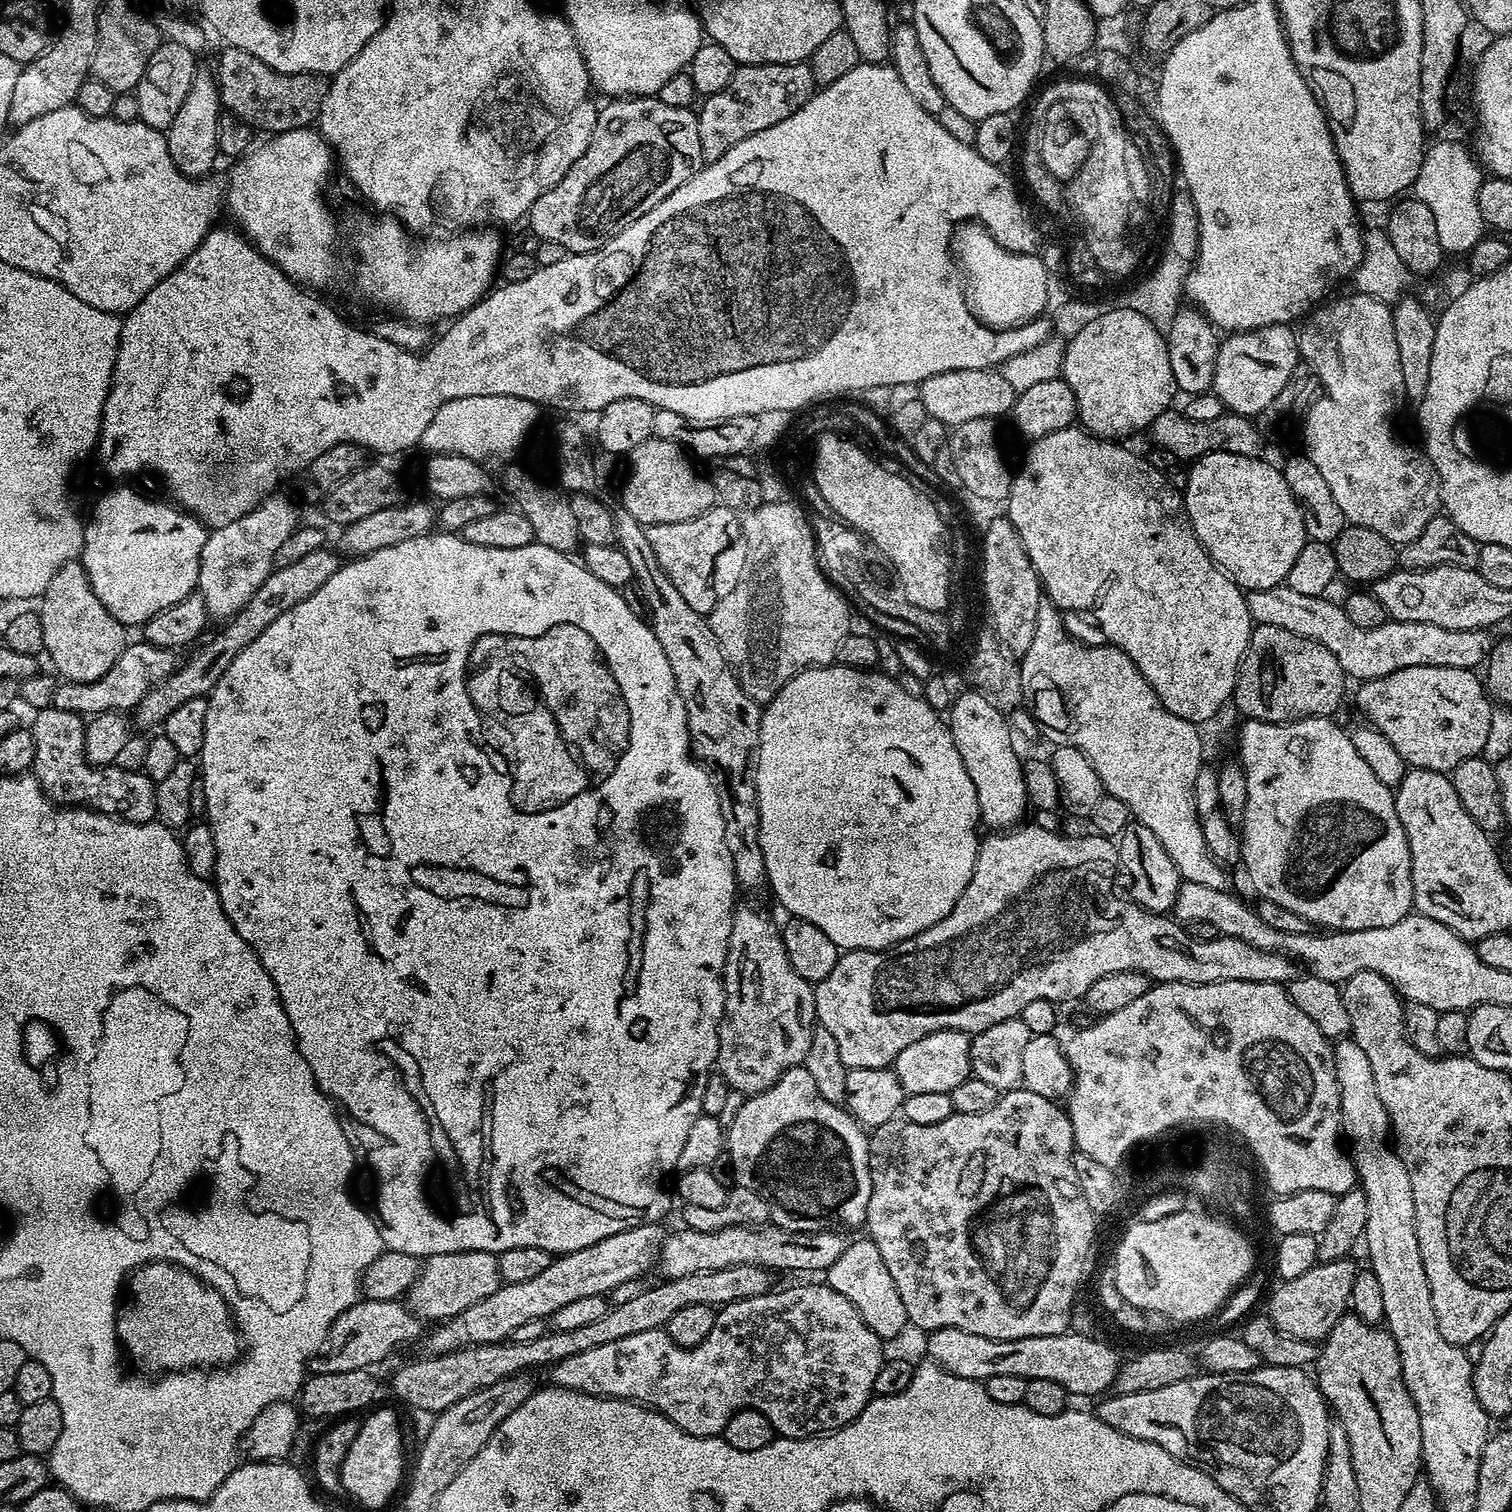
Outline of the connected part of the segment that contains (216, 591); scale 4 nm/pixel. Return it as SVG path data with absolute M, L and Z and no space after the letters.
M273 494L251 511L227 526L213 529L202 548L199 562L198 594L206 602L209 617L235 616L275 567L277 552L298 526L293 506L281 494Z

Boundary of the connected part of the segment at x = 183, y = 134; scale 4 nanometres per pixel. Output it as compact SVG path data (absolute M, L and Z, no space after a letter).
M197 74L190 86L190 94L186 94L186 102L178 110L174 122L166 130L170 156L181 173L193 178L204 178L220 152L219 120L222 113L220 90L216 87L215 75Z

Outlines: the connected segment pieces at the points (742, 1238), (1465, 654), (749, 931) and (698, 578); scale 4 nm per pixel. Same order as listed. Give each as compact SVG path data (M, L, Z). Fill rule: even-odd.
M732 1225L717 1232L699 1232L685 1227L682 1232L665 1235L660 1248L658 1272L660 1276L673 1280L686 1274L698 1274L702 1270L722 1270L726 1266L753 1264L779 1272L827 1273L834 1261L842 1255L846 1240L836 1230L826 1232L795 1232L775 1226L748 1227Z
M1281 586L1270 590L1254 590L1248 592L1247 597L1253 625L1278 626L1282 630L1290 630L1290 634L1298 634L1302 638L1310 638L1326 646L1326 650L1330 650L1330 654L1338 658L1338 666L1342 666L1345 677L1352 679L1353 676L1356 682L1382 678L1386 674L1394 674L1394 670L1406 670L1406 666L1450 666L1476 670L1487 661L1489 654L1489 633L1484 630L1446 630L1446 626L1430 626L1430 622L1406 622L1393 619L1389 619L1388 623L1382 626L1362 630L1362 626L1354 626L1354 622L1346 618L1343 607L1337 601L1335 604L1324 596L1298 594L1298 590Z
M737 903L735 912L732 913L732 925L730 926L730 938L728 939L728 953L724 963L724 1019L720 1025L720 1053L716 1055L719 1075L724 1077L729 1089L733 1093L744 1092L745 1097L757 1096L762 1090L774 1086L782 1074L791 1068L799 1068L806 1058L806 1050L810 1050L810 1038L812 1030L817 1023L816 1019L816 994L813 985L808 981L798 978L794 966L790 966L790 958L786 958L786 946L780 937L781 929L766 913L752 904Z
M712 507L704 514L699 514L689 521L666 522L662 525L647 525L644 529L646 538L650 538L650 546L654 549L654 558L658 558L658 566L674 582L678 594L690 605L698 615L707 617L714 610L718 592L712 589L712 575L716 572L716 559L732 544L732 539L742 532L742 520L737 513L728 508Z

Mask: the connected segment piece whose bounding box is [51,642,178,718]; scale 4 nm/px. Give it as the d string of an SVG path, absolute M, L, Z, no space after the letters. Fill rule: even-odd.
M129 642L122 650L118 662L94 682L64 680L57 683L53 692L51 707L70 710L82 718L91 718L107 712L131 713L136 704L155 684L161 684L178 667L177 653L170 648L159 648L147 642Z

